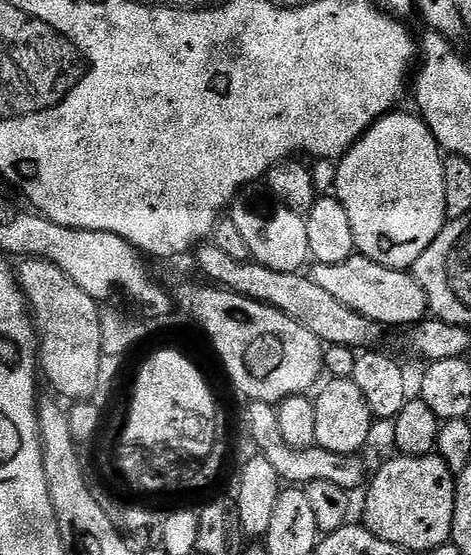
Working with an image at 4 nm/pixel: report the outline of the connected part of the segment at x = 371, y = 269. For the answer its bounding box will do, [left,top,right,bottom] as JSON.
[310,254,429,328]

